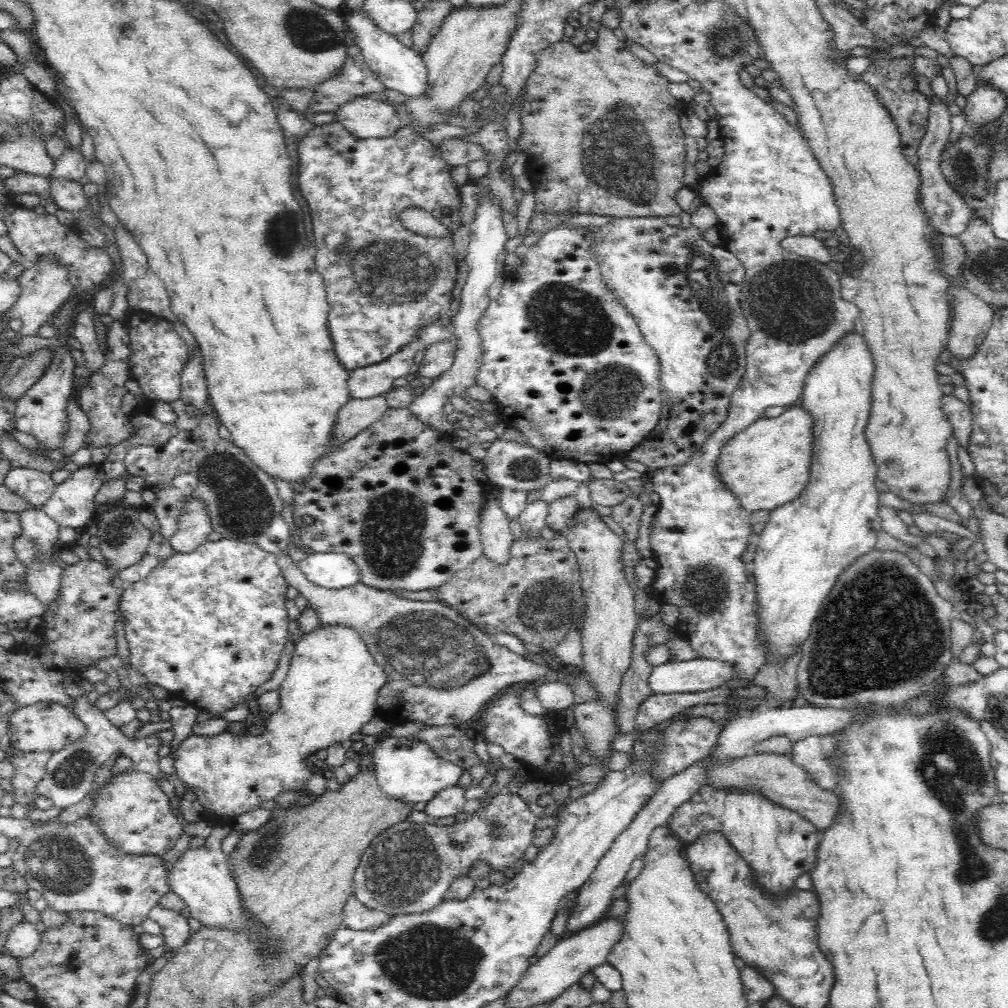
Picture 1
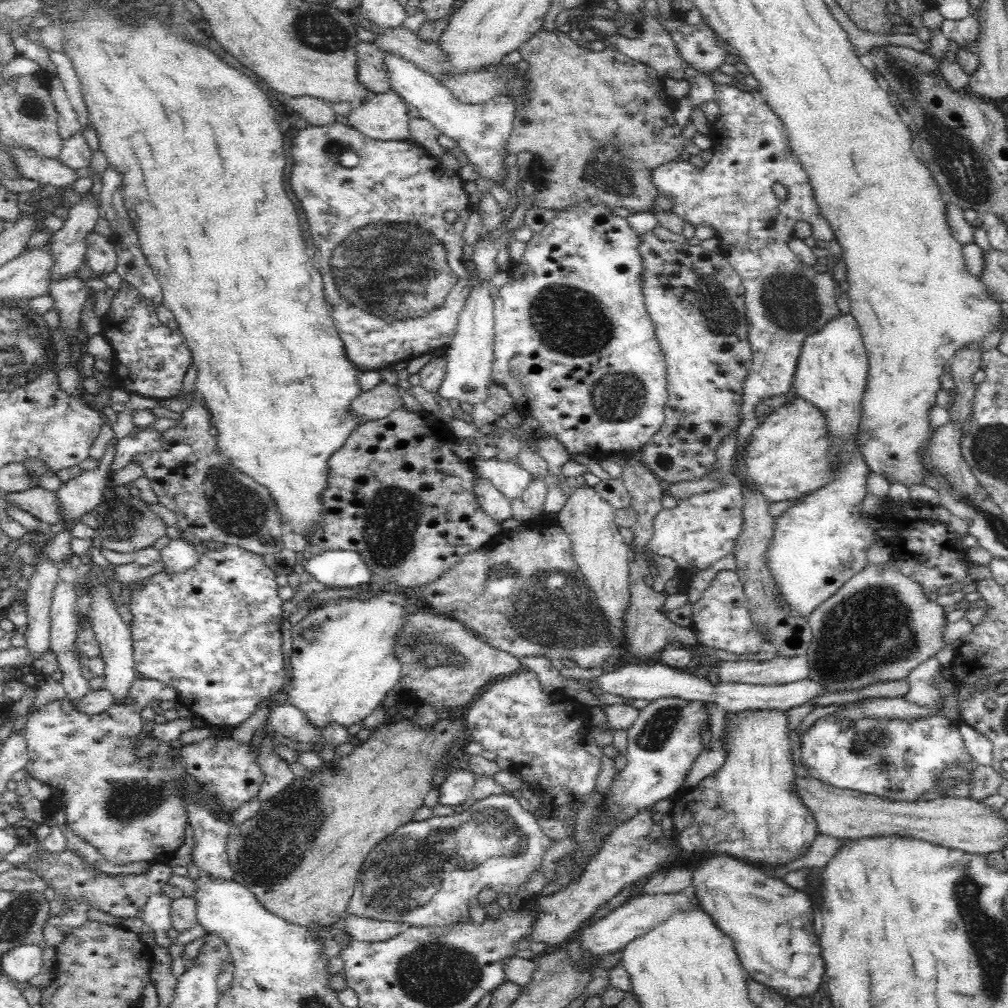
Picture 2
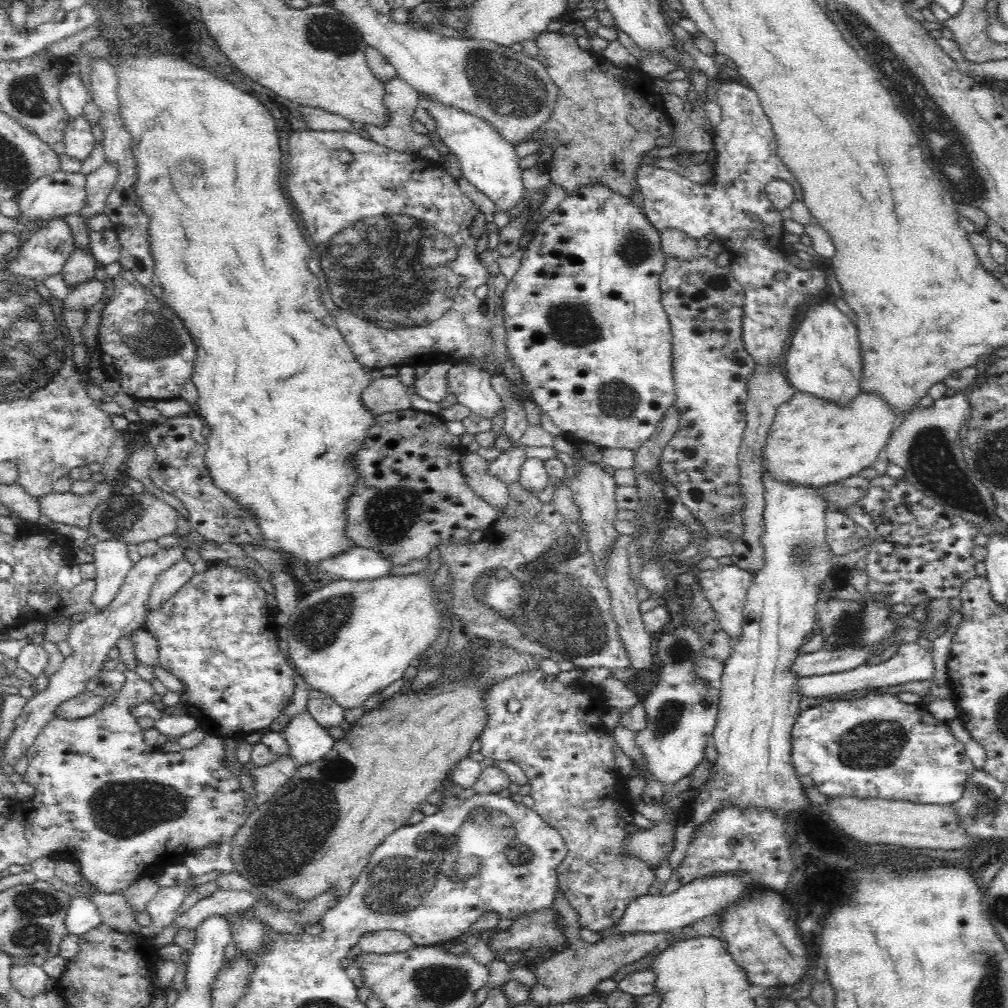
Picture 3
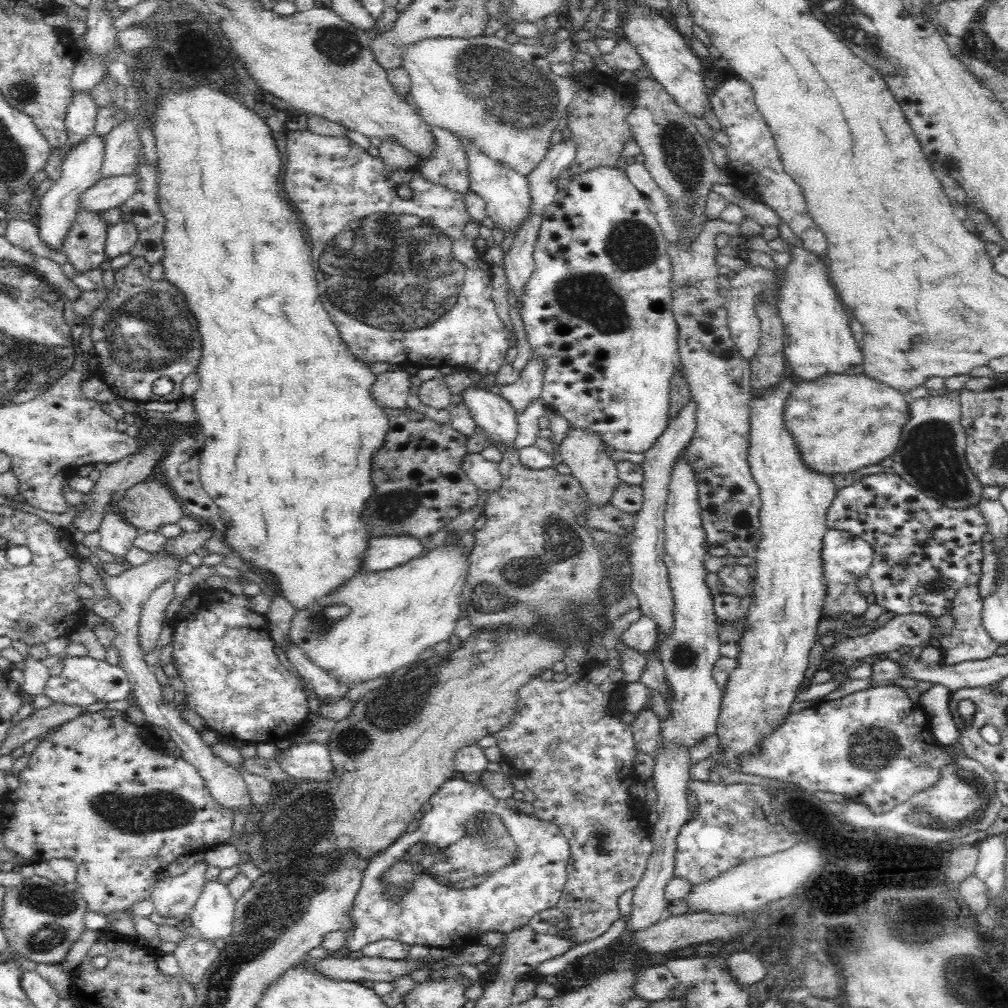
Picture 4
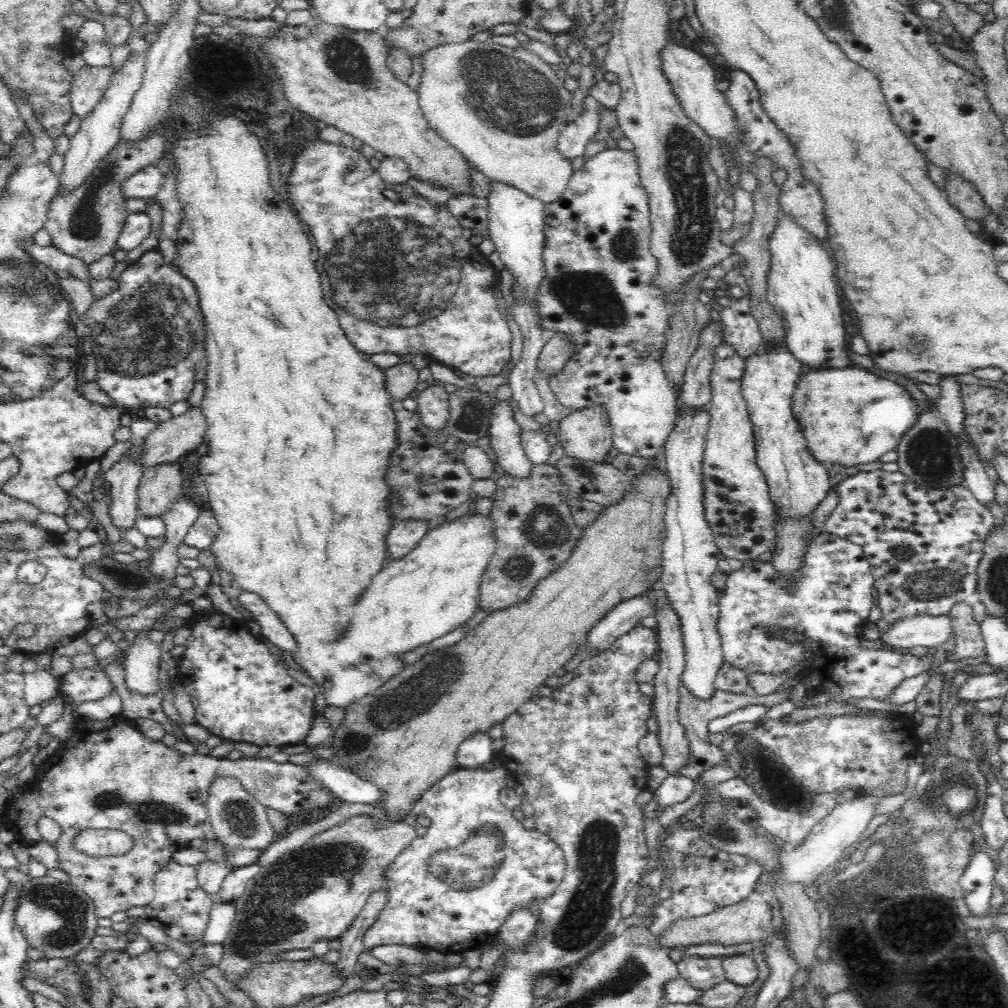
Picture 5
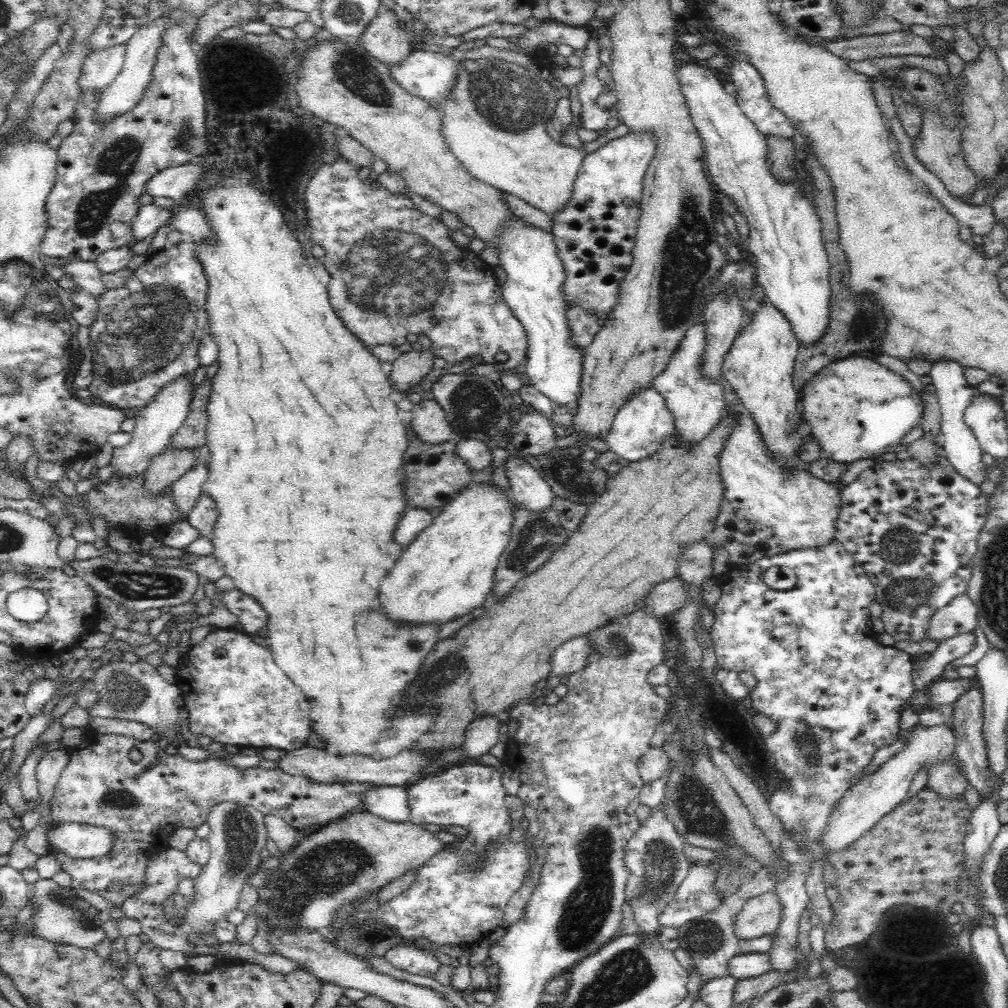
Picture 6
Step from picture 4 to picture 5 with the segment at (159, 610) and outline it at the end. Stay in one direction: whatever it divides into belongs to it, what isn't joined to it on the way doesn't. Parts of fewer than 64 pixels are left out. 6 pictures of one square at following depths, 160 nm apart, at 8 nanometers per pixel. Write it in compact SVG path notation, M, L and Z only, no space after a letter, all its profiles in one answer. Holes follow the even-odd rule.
M140 631L130 645L128 658L124 663L124 685L130 692L140 695L162 695L160 681L160 646L146 639L146 632Z

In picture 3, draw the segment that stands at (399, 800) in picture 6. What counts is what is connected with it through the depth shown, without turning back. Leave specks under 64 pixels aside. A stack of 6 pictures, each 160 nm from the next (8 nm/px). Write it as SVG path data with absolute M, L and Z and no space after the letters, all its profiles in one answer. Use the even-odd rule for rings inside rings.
M308 711L294 716L284 735L288 756L298 768L321 760L335 742L327 729L320 726Z

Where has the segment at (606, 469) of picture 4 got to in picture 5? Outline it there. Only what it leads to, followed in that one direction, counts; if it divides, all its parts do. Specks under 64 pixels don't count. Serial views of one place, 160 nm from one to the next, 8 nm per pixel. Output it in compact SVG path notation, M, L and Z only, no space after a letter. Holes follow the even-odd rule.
M600 404L572 411L558 425L559 443L568 456L603 462L613 446L607 410Z

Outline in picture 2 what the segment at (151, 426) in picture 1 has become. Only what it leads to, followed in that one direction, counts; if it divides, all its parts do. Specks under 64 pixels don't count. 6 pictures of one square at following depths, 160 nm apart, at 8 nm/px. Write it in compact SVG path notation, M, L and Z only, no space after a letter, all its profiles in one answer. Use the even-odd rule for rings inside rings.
M134 429L126 438L118 442L115 457L112 462L111 472L124 468L128 462L132 461L136 455L146 453L148 456L160 450L162 438L160 432L156 430Z

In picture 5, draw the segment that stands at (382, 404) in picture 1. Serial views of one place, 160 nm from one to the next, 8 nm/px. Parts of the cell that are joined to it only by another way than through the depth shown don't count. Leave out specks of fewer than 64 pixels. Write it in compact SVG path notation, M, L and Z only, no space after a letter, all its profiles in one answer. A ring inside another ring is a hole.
M412 362L398 363L384 371L385 387L397 407L399 401L410 396L416 390L419 381L419 371Z

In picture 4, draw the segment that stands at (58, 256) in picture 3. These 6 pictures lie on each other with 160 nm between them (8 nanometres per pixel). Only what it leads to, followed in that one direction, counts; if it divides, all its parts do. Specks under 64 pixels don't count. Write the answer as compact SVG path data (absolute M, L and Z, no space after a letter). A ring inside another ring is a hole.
M92 132L82 142L78 142L59 162L61 165L60 175L41 197L37 209L40 222L38 232L42 242L45 242L48 248L55 248L56 250L62 248L62 239L60 238L66 236L66 232L70 230L70 224L76 218L80 197L100 179L104 178L101 174L101 168L104 162L105 144L104 135L97 135Z

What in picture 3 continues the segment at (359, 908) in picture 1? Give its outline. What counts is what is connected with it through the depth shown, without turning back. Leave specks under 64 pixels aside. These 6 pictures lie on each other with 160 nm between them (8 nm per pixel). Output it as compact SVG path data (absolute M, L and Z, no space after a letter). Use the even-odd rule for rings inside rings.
M384 930L361 936L359 946L363 953L389 955L391 952L409 951L414 943L404 933Z

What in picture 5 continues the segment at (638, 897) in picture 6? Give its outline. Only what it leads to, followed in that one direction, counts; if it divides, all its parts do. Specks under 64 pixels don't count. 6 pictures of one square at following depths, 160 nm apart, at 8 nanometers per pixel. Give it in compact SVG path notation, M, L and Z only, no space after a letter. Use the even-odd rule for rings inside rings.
M669 775L654 792L654 801L658 805L657 817L661 809L682 803L695 791L693 779L681 775Z

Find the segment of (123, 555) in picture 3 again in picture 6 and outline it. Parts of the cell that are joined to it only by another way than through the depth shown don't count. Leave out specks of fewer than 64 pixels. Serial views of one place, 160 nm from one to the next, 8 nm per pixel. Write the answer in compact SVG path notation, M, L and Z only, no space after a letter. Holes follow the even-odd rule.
M181 377L166 385L149 401L148 405L139 407L132 418L135 422L134 432L131 433L132 441L124 448L116 448L109 462L115 476L134 478L142 474L157 454L162 454L171 447L172 438L178 434L190 412L194 390L196 386L193 385L193 379Z

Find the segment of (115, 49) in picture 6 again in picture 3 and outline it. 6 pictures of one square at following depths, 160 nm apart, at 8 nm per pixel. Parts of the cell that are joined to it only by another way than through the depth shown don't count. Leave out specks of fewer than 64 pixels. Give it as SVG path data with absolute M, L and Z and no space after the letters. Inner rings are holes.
M83 111L80 116L68 121L63 136L65 153L68 156L74 156L74 158L84 161L88 158L88 154L94 150L94 145L97 142L92 135L92 127L90 126L90 120Z

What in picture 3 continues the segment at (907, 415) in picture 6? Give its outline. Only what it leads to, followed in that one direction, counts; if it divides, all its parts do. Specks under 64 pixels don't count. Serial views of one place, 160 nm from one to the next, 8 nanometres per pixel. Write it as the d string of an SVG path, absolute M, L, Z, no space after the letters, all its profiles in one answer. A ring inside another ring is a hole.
M861 390L849 405L839 406L834 402L814 397L813 394L796 391L788 402L783 402L778 407L767 435L766 447L763 448L763 468L776 481L786 485L810 486L812 489L850 478L860 470L872 466L884 455L883 451L899 420L895 410L878 393L866 393Z

